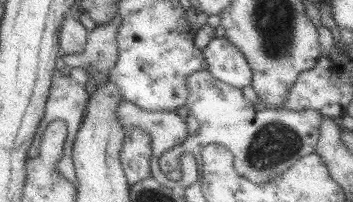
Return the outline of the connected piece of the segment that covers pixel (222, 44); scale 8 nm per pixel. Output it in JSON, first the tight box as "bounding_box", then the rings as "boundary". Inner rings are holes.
{"bounding_box":[201,37,251,89],"boundary":[[[226,37],[212,38],[201,50],[206,60],[206,69],[214,79],[218,79],[242,89],[251,85],[251,69],[240,50]]]}

